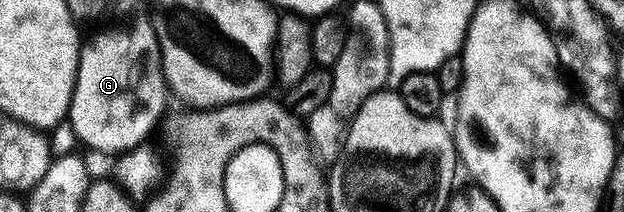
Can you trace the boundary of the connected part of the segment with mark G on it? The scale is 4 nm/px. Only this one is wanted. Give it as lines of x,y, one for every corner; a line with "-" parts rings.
150,21
135,22
132,26
123,26
120,30
107,30
111,28
103,28
100,34
95,34
91,39
84,41
79,47
79,67
77,68
77,76
75,77
75,87
73,88
73,96
71,97
71,109
69,111
69,123
75,129
75,134
87,146
92,146
95,150
100,150
103,154
111,154
110,156
118,156
128,150
135,149
136,146
142,146
148,141
147,138
151,134
151,129
159,122
159,117
163,114
163,109
167,106
169,100
169,90
161,90
161,76
159,73
163,71
163,60
157,60
157,56
163,56
159,48
157,40
157,32
154,25

